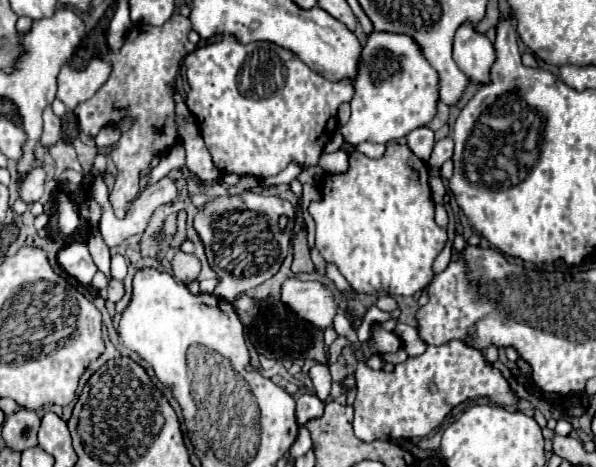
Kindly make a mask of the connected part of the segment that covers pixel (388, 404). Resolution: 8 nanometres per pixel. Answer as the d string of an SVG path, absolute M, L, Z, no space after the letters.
M342 315L336 317L334 329L354 345L358 367L356 379L356 401L354 401L354 433L358 439L370 443L376 439L414 439L426 437L430 431L440 427L444 417L460 403L476 397L488 397L498 405L516 405L518 397L508 387L506 379L498 369L486 363L484 353L464 345L462 341L450 341L444 345L428 345L418 357L408 357L396 365L392 373L376 371L366 365L364 351L352 329L350 321Z

